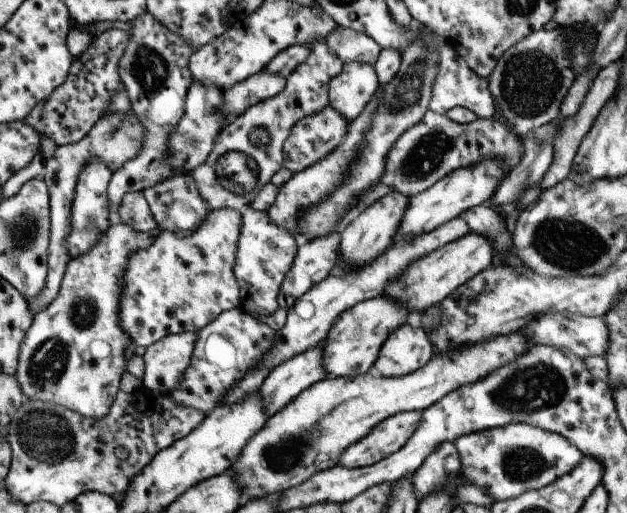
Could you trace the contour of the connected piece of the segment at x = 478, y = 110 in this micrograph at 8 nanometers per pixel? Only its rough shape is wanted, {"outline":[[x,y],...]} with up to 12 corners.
{"outline":[[447,44],[428,109],[463,107],[490,119],[496,107],[485,78]]}

